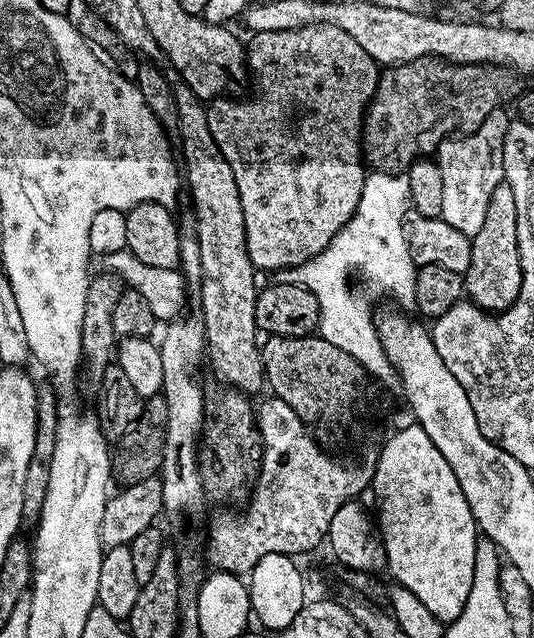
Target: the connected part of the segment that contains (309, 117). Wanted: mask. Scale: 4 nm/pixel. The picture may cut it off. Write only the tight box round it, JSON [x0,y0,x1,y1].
[205,24,381,273]

